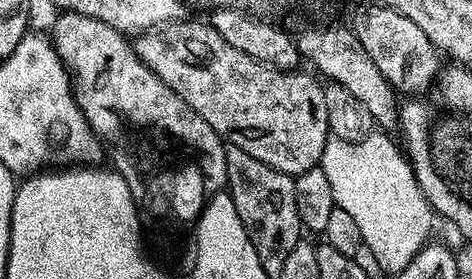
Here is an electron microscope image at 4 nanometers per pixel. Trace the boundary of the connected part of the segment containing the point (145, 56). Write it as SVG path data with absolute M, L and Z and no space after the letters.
M200 21L200 23L188 22L169 23L167 27L158 27L155 31L139 32L134 39L137 57L171 91L178 93L178 97L182 97L182 101L186 101L186 105L190 105L190 109L194 109L194 113L198 113L198 117L202 117L202 121L206 121L206 125L210 125L210 129L217 131L225 144L242 149L242 153L250 153L250 157L258 157L258 161L270 165L270 169L278 169L282 173L293 177L300 175L303 171L310 170L311 167L317 166L324 152L324 147L328 144L330 138L323 86L319 82L316 84L308 75L300 75L301 72L299 70L279 71L277 67L267 67L265 63L259 63L254 57L246 57L246 53L238 53L238 49L234 49L234 45L229 45L227 41L222 41L222 37L218 37L218 33L214 33L214 29L206 21Z

